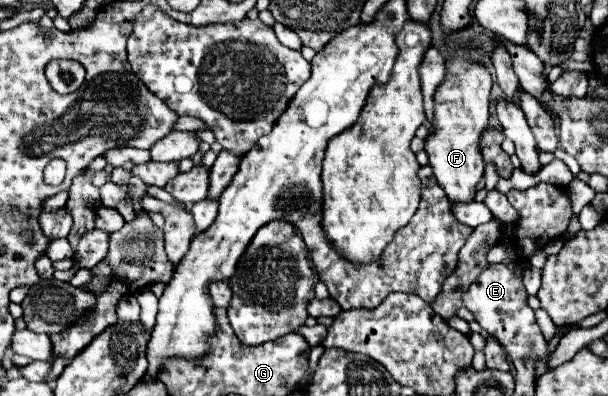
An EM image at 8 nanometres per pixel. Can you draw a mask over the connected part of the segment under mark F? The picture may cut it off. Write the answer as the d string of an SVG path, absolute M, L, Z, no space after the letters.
M445 58L445 78L435 90L435 116L431 120L431 134L425 138L425 152L435 178L451 202L471 202L477 184L483 178L485 166L479 152L481 132L489 126L489 70L473 58Z

